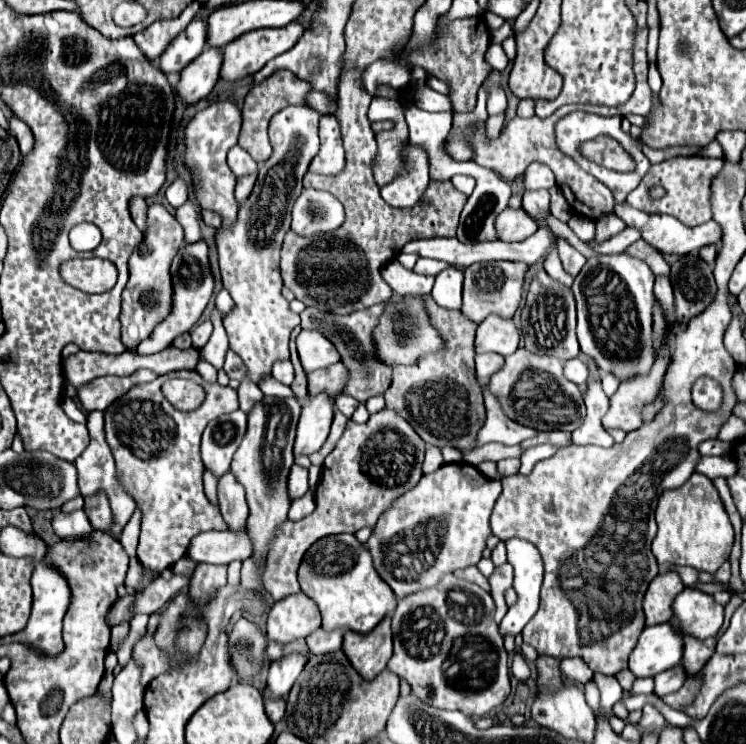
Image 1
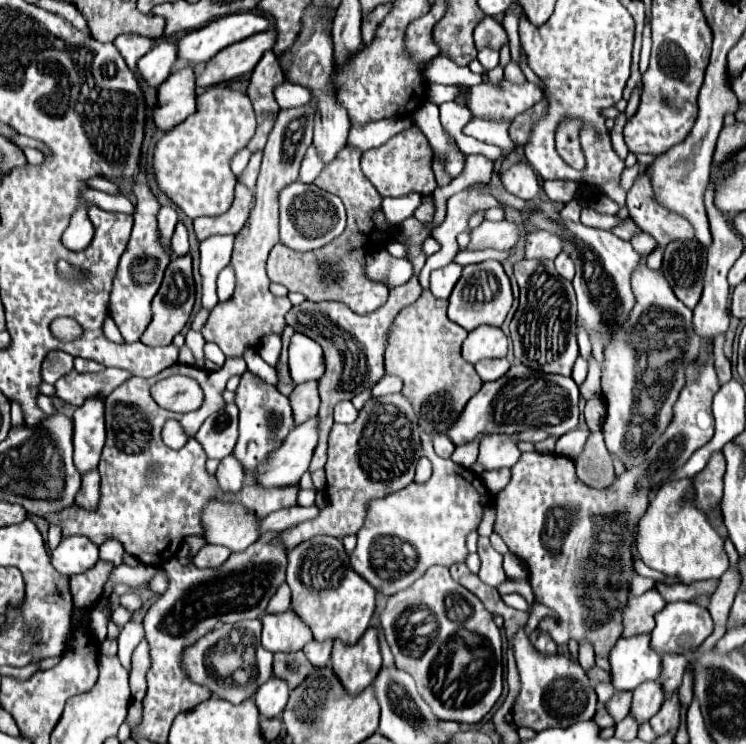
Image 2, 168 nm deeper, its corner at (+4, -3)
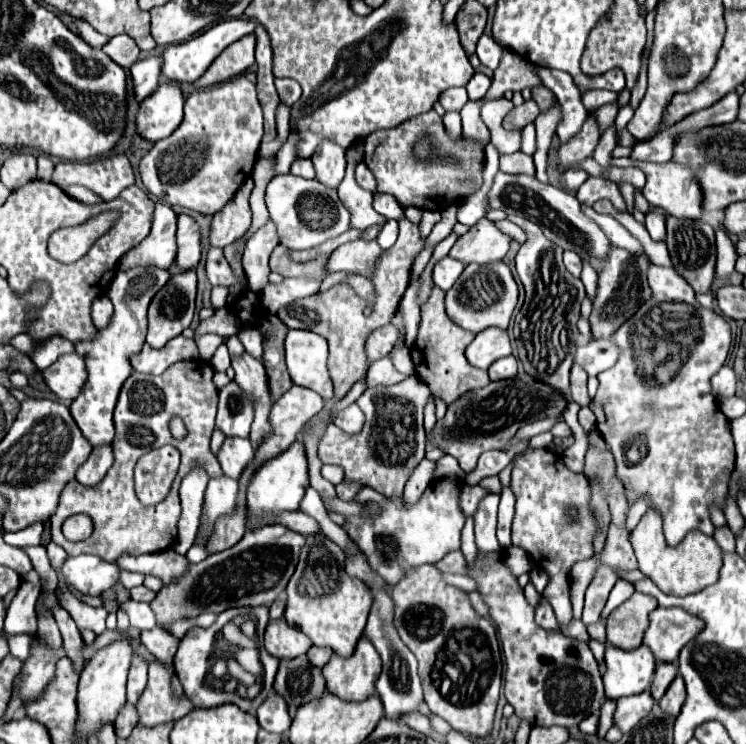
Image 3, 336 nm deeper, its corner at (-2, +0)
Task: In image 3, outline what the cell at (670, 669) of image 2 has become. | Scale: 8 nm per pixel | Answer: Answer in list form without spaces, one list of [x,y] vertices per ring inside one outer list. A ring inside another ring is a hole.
[[[658,662],[658,666],[656,666],[656,680],[654,680],[652,688],[650,688],[650,692],[652,692],[652,696],[656,700],[660,700],[664,696],[668,686],[674,682],[676,674],[678,674],[676,662]]]

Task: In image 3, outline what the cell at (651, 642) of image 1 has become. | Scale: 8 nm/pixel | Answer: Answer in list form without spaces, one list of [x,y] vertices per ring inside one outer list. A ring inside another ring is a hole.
[[[644,644],[636,650],[606,646],[606,674],[602,676],[606,698],[618,700],[650,690],[654,672],[656,658]]]

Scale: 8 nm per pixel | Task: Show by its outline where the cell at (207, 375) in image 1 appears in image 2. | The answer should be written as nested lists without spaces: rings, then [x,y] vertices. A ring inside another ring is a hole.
[[[190,329],[188,333],[186,333],[186,345],[192,349],[192,353],[194,353],[194,357],[196,357],[196,367],[204,367],[204,351],[202,351],[202,347],[204,347],[204,339],[202,339],[202,335],[198,333],[198,331],[194,331],[194,329]]]

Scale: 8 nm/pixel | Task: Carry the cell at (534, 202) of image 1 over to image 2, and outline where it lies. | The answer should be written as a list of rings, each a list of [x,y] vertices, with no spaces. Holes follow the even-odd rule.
[[[524,161],[512,163],[504,173],[500,173],[500,181],[506,187],[506,191],[510,191],[512,195],[516,195],[520,199],[530,201],[530,199],[538,197],[540,185],[538,185],[536,171]]]

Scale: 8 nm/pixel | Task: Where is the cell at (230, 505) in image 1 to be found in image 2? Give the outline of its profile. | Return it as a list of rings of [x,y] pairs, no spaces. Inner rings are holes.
[[[234,455],[222,459],[216,469],[216,479],[224,491],[232,491],[232,493],[240,491],[244,485],[244,477],[246,473],[242,471],[242,465],[238,463],[238,459],[234,459]]]

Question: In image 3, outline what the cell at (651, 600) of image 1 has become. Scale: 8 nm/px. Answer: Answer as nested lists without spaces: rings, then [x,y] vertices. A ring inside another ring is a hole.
[[[634,592],[632,600],[626,600],[624,604],[620,604],[620,608],[616,608],[616,612],[612,612],[612,616],[608,616],[606,624],[608,644],[624,650],[638,648],[650,624],[648,616],[656,608],[658,608],[656,598],[642,592]]]

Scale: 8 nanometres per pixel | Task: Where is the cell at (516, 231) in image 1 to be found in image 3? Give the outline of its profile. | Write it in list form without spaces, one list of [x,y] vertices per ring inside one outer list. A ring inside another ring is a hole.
[[[482,218],[476,226],[472,226],[464,236],[456,240],[450,250],[450,256],[470,264],[488,264],[492,260],[502,260],[510,250],[512,238],[504,234],[492,220]]]

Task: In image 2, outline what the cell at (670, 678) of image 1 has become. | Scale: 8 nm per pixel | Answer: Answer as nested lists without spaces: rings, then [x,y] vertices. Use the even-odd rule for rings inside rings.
[[[658,681],[642,683],[642,687],[636,687],[632,691],[630,715],[636,719],[638,725],[642,725],[658,713],[658,709],[662,707],[662,701],[664,701],[664,691]]]

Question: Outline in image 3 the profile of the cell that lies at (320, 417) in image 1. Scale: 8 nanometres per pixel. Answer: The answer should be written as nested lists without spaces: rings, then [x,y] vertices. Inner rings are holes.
[[[296,440],[290,444],[288,450],[276,454],[274,458],[266,460],[256,468],[248,482],[248,506],[252,512],[260,512],[264,520],[272,520],[272,516],[280,514],[282,510],[298,510],[300,500],[308,488],[308,458],[306,458],[306,448],[302,440]]]

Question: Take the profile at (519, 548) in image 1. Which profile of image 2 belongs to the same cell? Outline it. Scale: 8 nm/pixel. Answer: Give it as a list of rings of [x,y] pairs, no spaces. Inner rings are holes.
[[[506,553],[506,555],[504,555],[504,571],[506,571],[508,579],[528,577],[528,571],[526,571],[524,561],[522,561],[518,555],[514,555],[514,553]]]

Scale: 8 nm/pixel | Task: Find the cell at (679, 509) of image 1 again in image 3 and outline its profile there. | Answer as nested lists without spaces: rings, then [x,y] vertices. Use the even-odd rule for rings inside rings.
[[[648,508],[636,530],[632,530],[630,540],[640,570],[666,594],[686,596],[688,592],[700,592],[700,588],[706,588],[718,580],[718,572],[722,568],[722,548],[718,542],[700,530],[692,530],[678,546],[668,546],[662,532],[662,514],[656,508]]]

